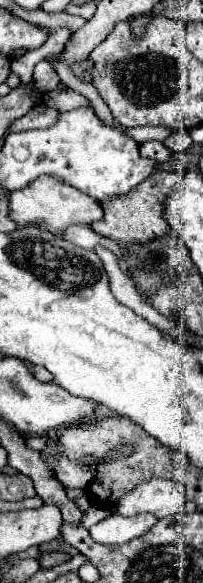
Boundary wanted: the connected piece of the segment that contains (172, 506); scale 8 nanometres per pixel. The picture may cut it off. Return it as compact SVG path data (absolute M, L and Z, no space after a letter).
M151 480L137 486L131 494L127 494L127 498L121 498L115 506L115 512L125 518L135 514L153 514L157 518L165 518L183 512L183 506L183 486L167 480Z

